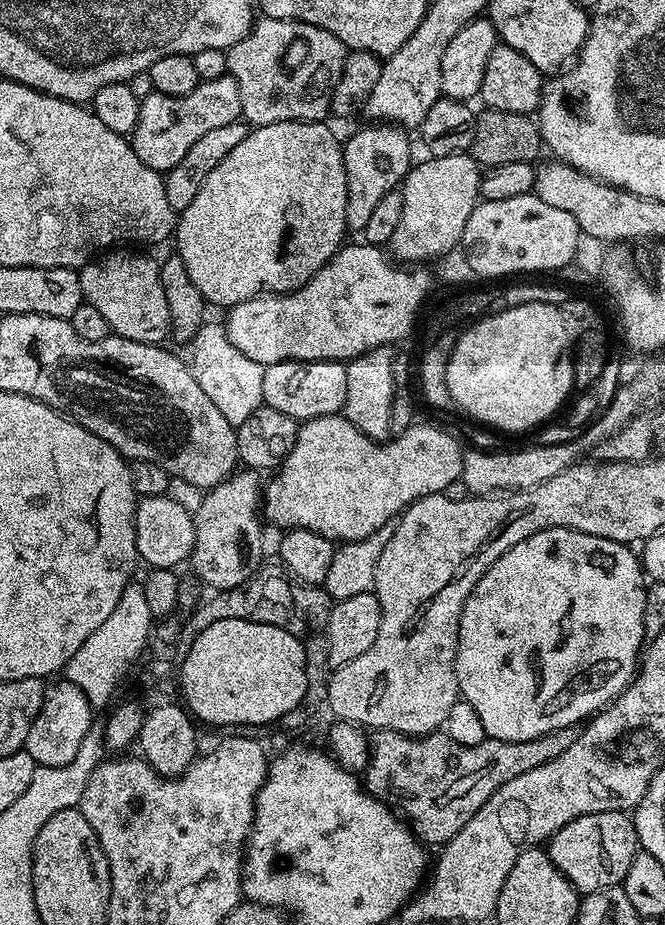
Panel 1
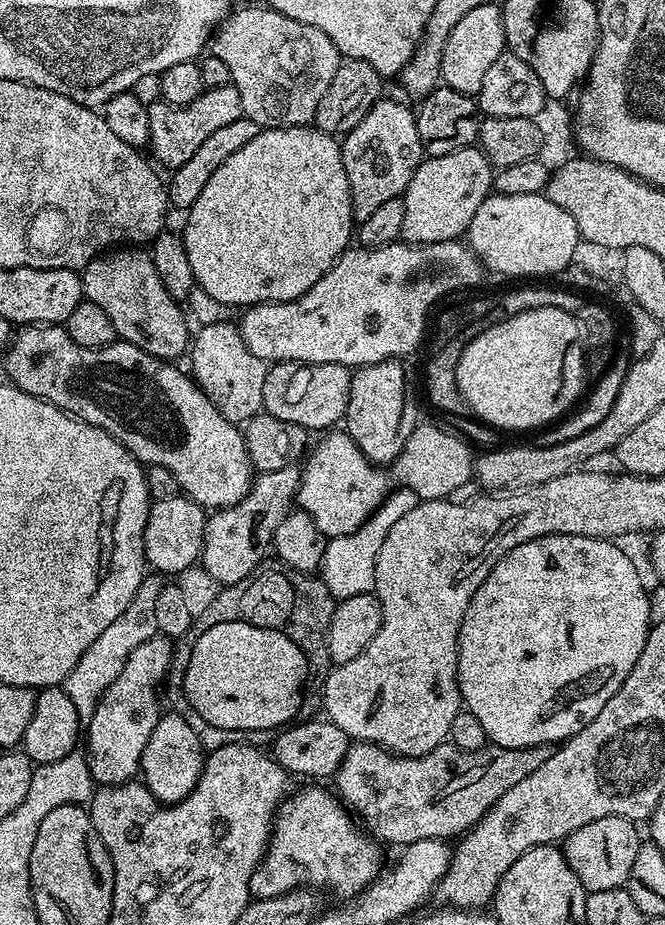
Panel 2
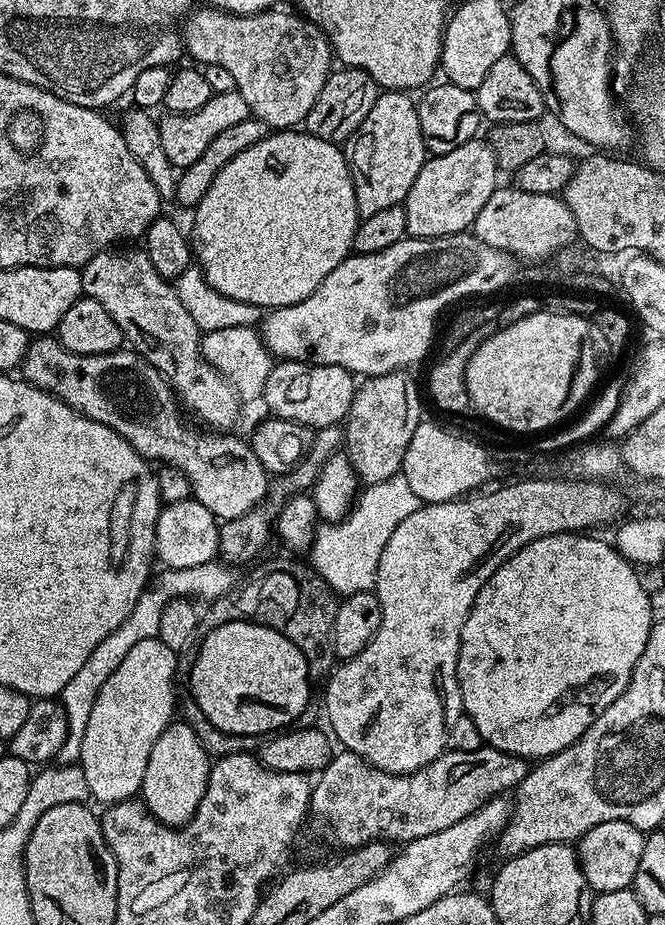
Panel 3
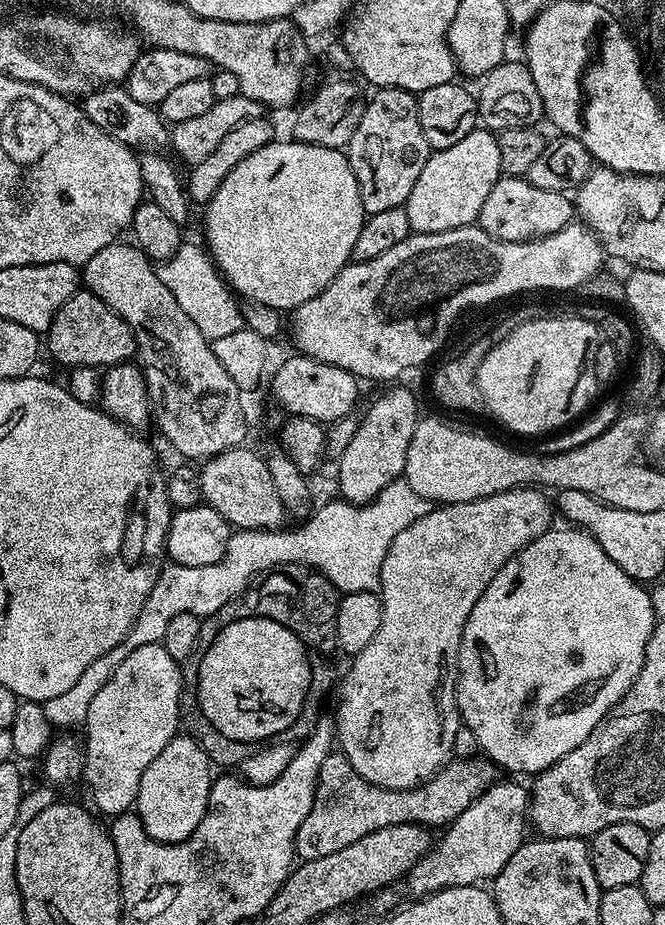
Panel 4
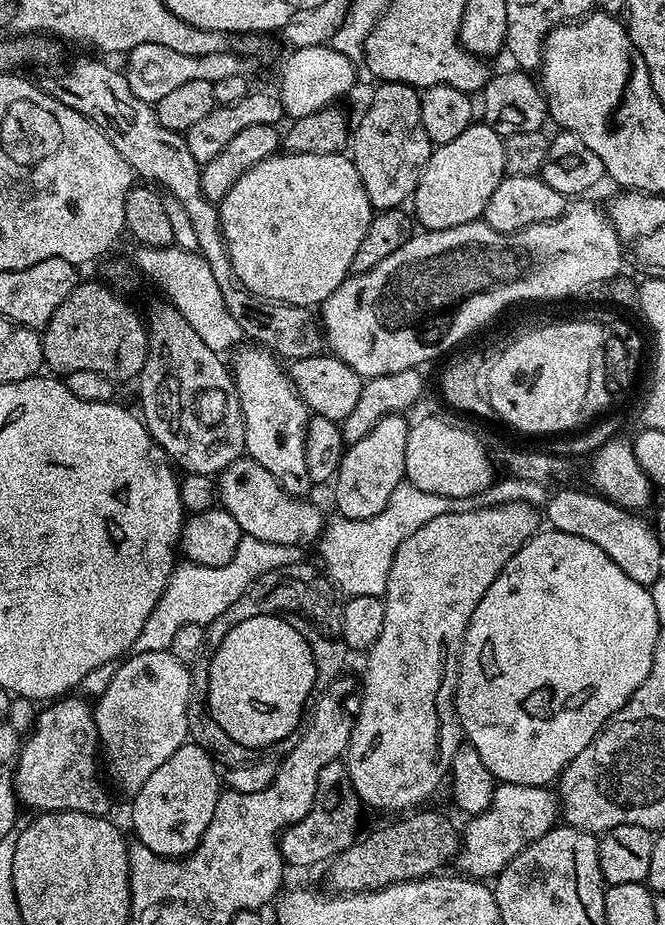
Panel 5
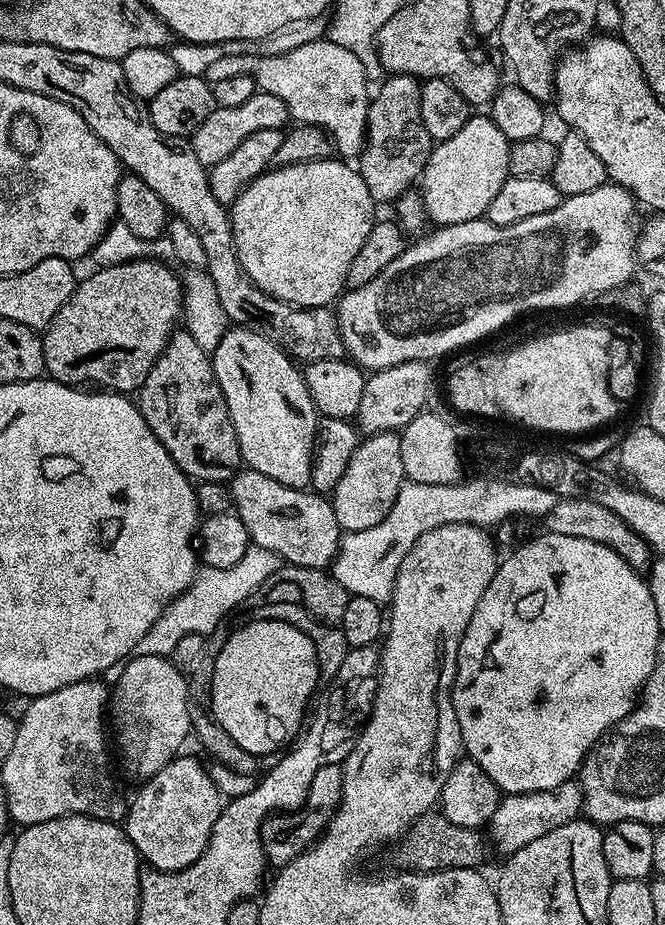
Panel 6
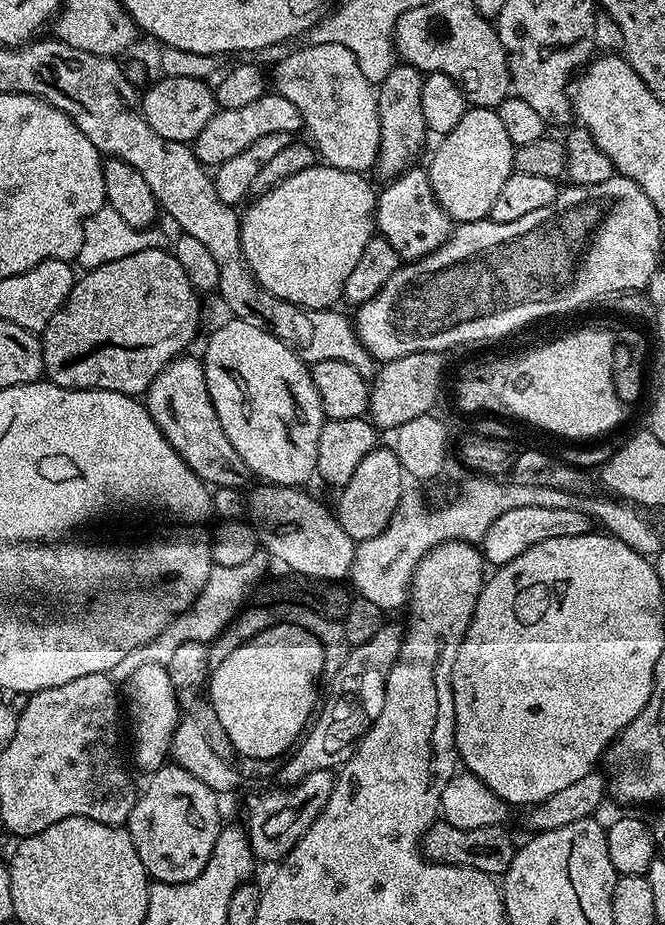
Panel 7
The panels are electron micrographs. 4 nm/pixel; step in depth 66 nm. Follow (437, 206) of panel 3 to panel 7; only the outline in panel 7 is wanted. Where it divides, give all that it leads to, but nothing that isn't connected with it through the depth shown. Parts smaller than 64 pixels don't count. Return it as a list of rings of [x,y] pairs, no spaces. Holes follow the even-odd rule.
[[[469,107],[468,112],[462,114],[462,122],[458,122],[454,130],[443,133],[441,140],[444,141],[437,146],[432,161],[426,164],[434,198],[438,198],[442,210],[454,222],[469,224],[489,219],[494,197],[514,171],[514,145],[502,127],[502,118],[498,118],[495,108]]]

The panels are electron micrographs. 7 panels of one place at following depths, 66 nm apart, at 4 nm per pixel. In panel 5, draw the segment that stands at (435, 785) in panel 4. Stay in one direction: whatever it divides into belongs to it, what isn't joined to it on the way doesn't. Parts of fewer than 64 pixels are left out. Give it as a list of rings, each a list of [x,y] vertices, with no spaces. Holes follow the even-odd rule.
[[[343,759],[330,762],[330,766],[322,766],[322,774],[318,774],[318,790],[314,794],[314,802],[306,814],[296,824],[289,824],[280,833],[280,857],[289,869],[312,868],[315,864],[323,865],[356,843],[360,828],[360,811],[362,805],[352,789],[348,777],[348,765]]]

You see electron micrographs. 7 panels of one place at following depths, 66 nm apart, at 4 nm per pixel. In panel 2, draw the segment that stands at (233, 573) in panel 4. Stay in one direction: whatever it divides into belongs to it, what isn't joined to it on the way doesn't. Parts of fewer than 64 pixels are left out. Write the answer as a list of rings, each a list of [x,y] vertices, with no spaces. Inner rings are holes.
[[[403,486],[397,489],[397,492],[396,489],[389,491],[384,503],[372,513],[365,524],[358,526],[358,530],[329,539],[318,575],[337,601],[354,598],[354,594],[366,594],[375,589],[374,566],[378,562],[378,550],[382,550],[382,542],[386,542],[386,534],[390,534],[394,522],[398,522],[398,518],[402,518],[406,510],[414,510],[414,506],[418,503],[414,490]],[[145,575],[138,590],[134,590],[134,598],[130,598],[130,606],[126,606],[118,619],[110,622],[110,626],[106,626],[106,630],[98,634],[97,640],[88,647],[86,654],[78,658],[78,666],[74,666],[74,670],[70,670],[70,674],[64,679],[62,687],[70,702],[74,702],[74,710],[78,710],[81,725],[87,726],[91,722],[99,700],[106,694],[110,684],[118,678],[118,674],[122,673],[122,668],[134,648],[157,635],[154,602],[158,602],[158,594],[164,585],[165,581],[159,575]]]

